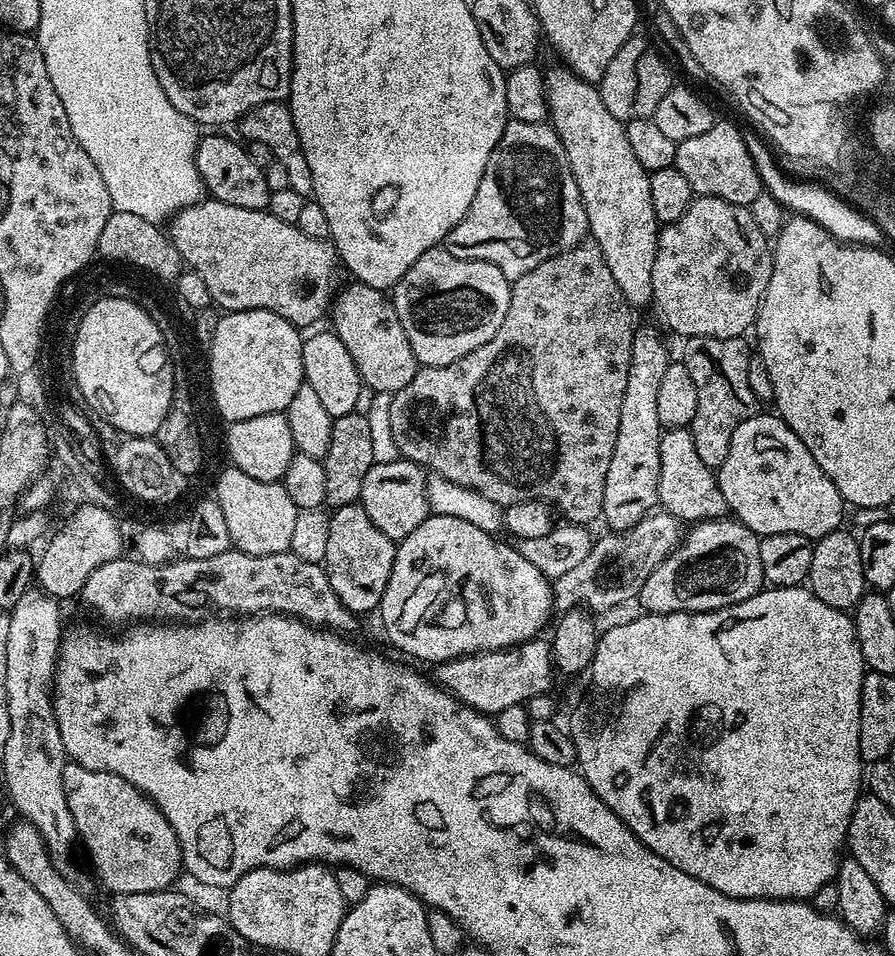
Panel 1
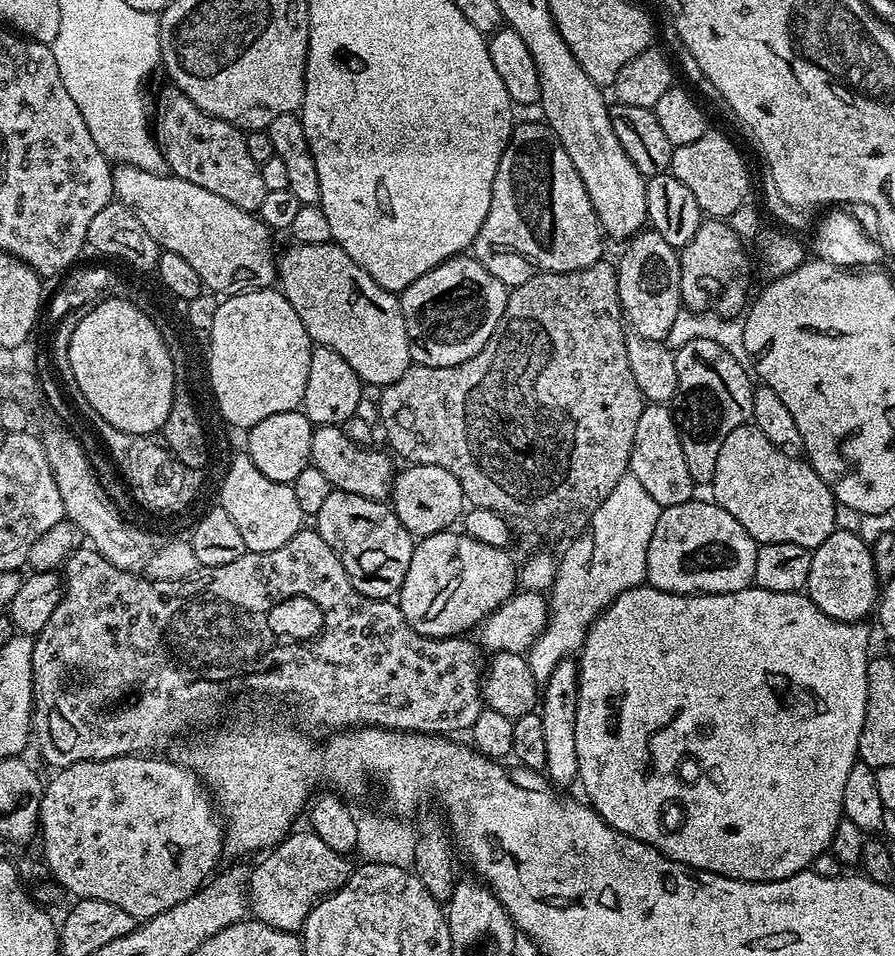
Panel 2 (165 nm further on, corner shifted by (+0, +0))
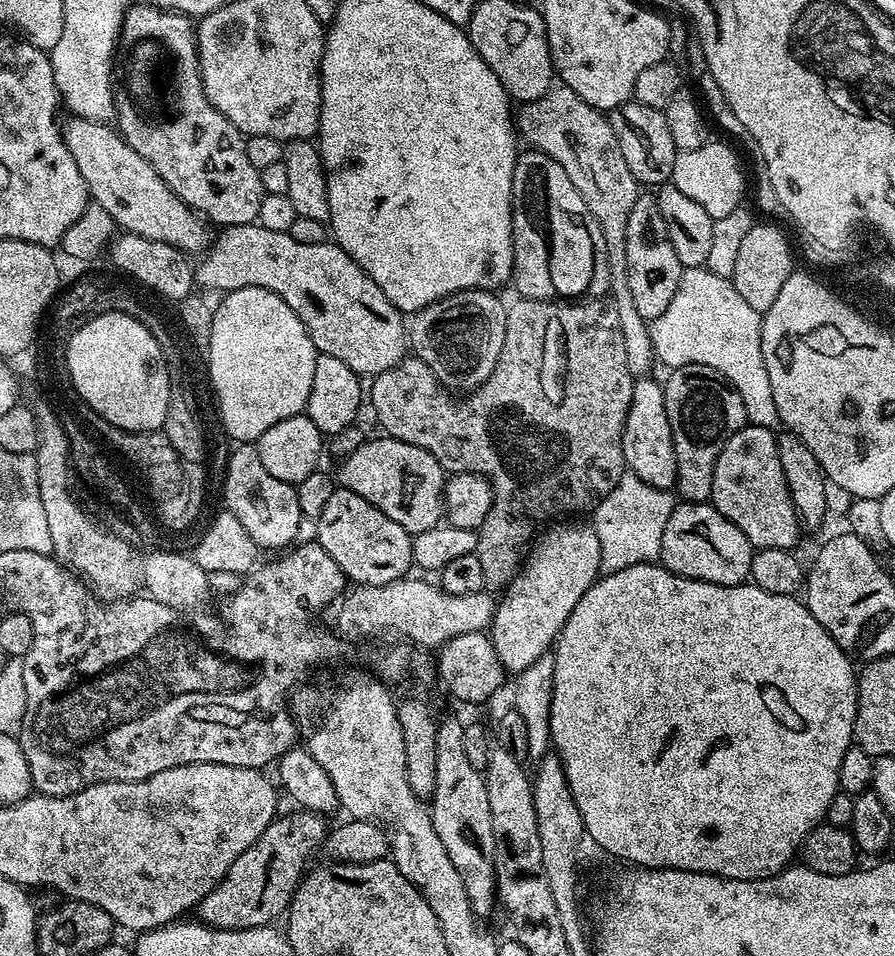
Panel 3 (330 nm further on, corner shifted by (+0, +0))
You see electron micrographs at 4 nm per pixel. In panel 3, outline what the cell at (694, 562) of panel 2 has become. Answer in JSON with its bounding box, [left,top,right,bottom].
[659,503,754,586]

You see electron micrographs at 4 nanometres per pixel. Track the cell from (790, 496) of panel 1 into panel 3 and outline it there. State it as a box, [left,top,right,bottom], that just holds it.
[711,424,802,549]

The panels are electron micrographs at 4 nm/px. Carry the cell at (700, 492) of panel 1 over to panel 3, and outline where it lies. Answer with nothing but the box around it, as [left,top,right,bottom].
[622,378,676,489]

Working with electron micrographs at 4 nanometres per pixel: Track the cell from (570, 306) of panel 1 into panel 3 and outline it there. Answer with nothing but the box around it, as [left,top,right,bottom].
[371,298,634,594]

